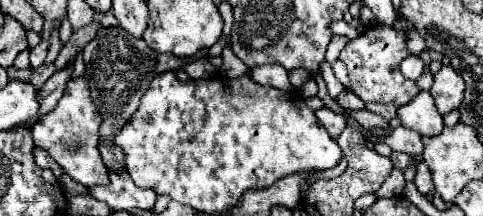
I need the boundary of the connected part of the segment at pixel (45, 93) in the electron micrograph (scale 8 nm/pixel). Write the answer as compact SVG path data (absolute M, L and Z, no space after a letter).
M72 65L64 67L62 71L54 73L46 85L42 87L42 91L38 93L38 103L40 103L40 111L38 111L38 117L46 115L48 111L52 111L58 103L58 99L62 97L64 89L66 89L66 83L70 81L70 73L72 73Z

